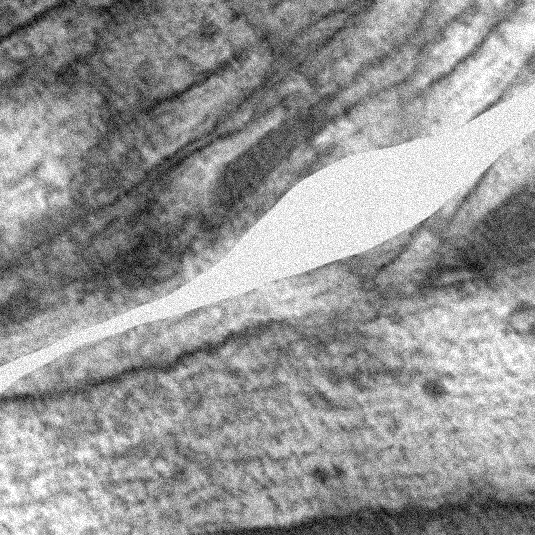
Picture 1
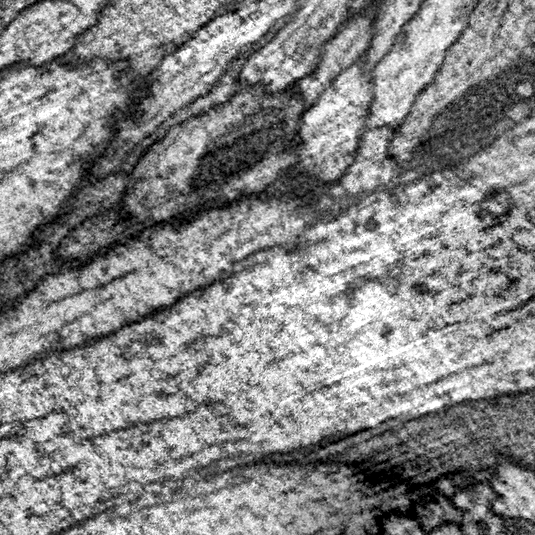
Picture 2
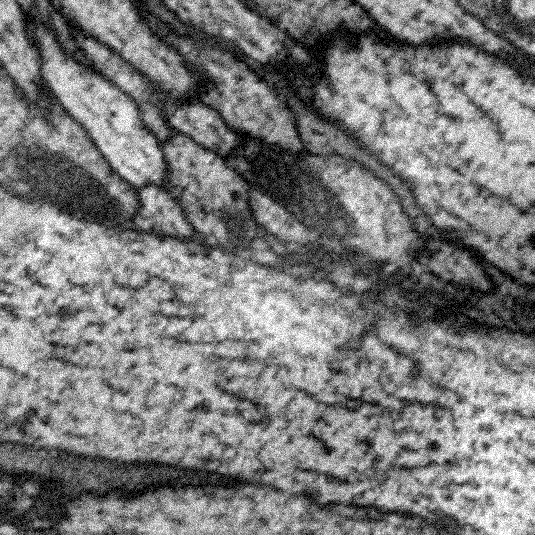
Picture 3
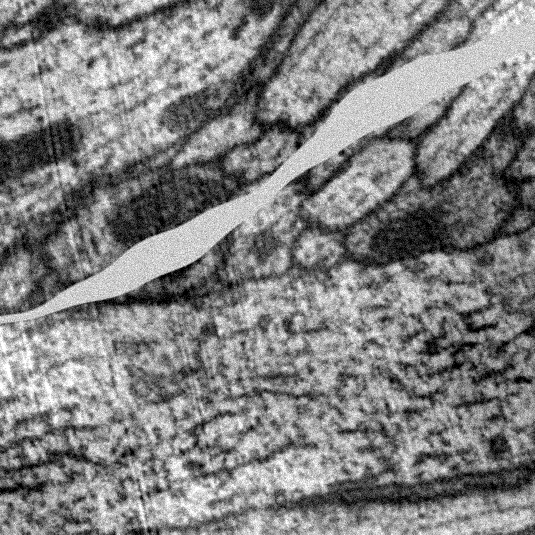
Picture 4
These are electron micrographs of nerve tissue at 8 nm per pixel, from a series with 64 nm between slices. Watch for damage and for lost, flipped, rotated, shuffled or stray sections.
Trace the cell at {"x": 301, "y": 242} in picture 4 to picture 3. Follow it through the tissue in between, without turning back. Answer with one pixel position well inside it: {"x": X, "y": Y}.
{"x": 161, "y": 214}

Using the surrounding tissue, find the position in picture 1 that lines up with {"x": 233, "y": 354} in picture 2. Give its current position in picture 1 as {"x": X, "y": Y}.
{"x": 235, "y": 420}

